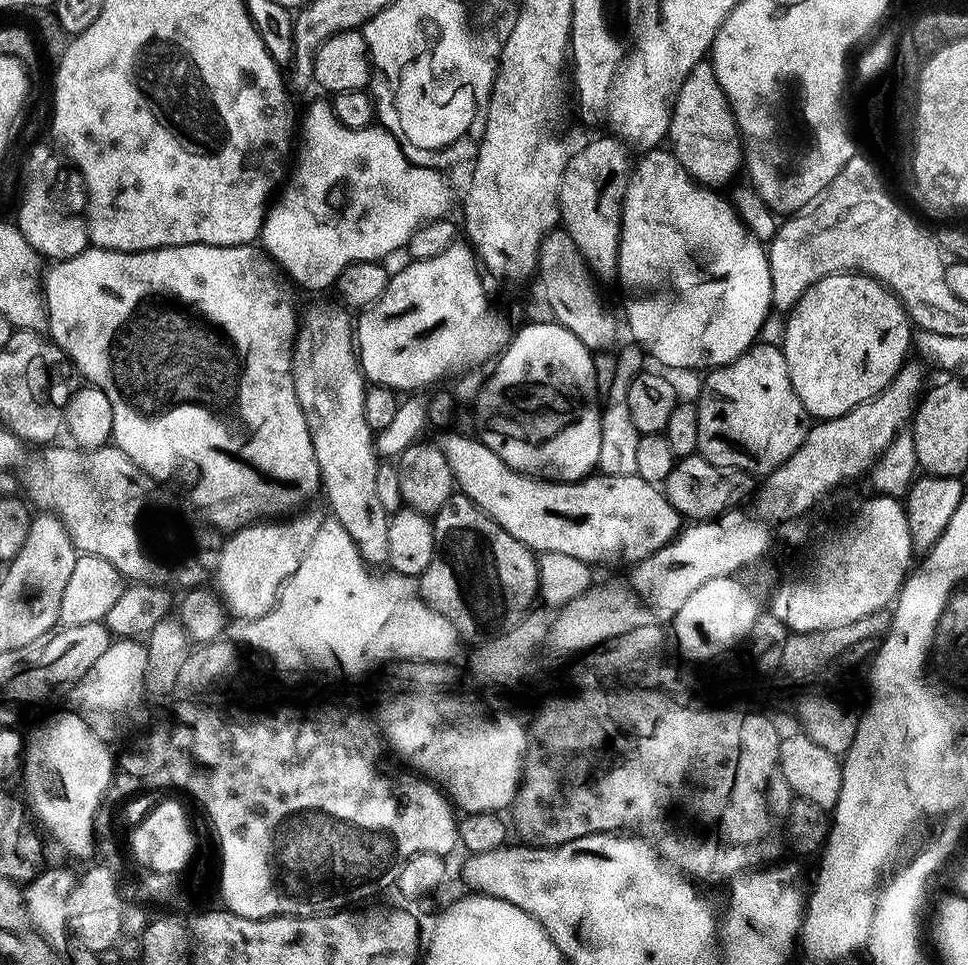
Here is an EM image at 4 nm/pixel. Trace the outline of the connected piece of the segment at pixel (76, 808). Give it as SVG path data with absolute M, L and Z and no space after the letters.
M60 712L57 716L52 716L49 720L44 720L36 729L32 732L32 740L30 736L30 743L26 748L26 772L28 768L28 788L31 791L30 796L32 798L31 811L40 818L41 822L48 827L49 832L53 838L65 848L72 856L81 856L82 859L88 860L92 856L92 851L96 848L96 840L98 841L98 833L96 830L96 814L100 811L100 805L104 803L104 796L108 793L108 788L112 785L112 779L118 771L117 761L112 761L112 752L108 749L108 744L95 732L97 729L93 727L87 719L83 720L76 712Z

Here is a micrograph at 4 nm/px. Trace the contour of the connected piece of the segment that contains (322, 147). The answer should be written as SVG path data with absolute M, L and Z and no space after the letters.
M327 99L314 101L305 110L304 116L302 112L294 167L283 185L284 193L283 188L279 193L280 201L278 196L269 207L259 235L259 239L264 240L263 251L280 265L293 285L331 289L346 266L363 260L383 261L383 256L399 248L401 251L414 230L427 220L449 215L452 188L444 181L443 174L432 168L423 168L420 164L411 164L407 154L405 145L387 127L346 127L336 119L336 111Z

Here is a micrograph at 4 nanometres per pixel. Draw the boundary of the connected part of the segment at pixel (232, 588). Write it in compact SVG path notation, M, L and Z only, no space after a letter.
M300 510L295 514L289 515L287 518L276 518L271 522L257 522L254 524L245 524L242 528L237 528L235 531L231 533L232 536L223 541L220 545L220 553L218 554L218 562L216 563L216 571L214 573L214 581L216 580L216 584L214 583L214 591L217 596L220 597L221 600L224 601L224 607L227 609L229 613L233 617L237 616L237 621L243 622L245 620L253 620L254 618L258 618L259 616L265 616L267 612L272 609L274 606L274 602L280 596L280 592L284 588L284 584L292 575L294 574L294 570L298 570L298 566L302 562L302 558L306 558L306 550L310 550L310 542L314 538L314 534L318 534L318 530L320 529L320 525L322 523L322 516L319 516L316 512L304 512L308 510Z

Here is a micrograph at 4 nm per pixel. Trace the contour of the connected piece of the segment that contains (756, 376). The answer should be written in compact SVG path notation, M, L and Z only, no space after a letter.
M757 343L731 364L713 368L705 376L708 377L700 388L700 400L695 401L698 410L698 452L714 462L714 466L767 474L786 462L786 458L790 458L790 454L802 446L810 427L810 417L790 382L790 370L786 366L783 347Z

